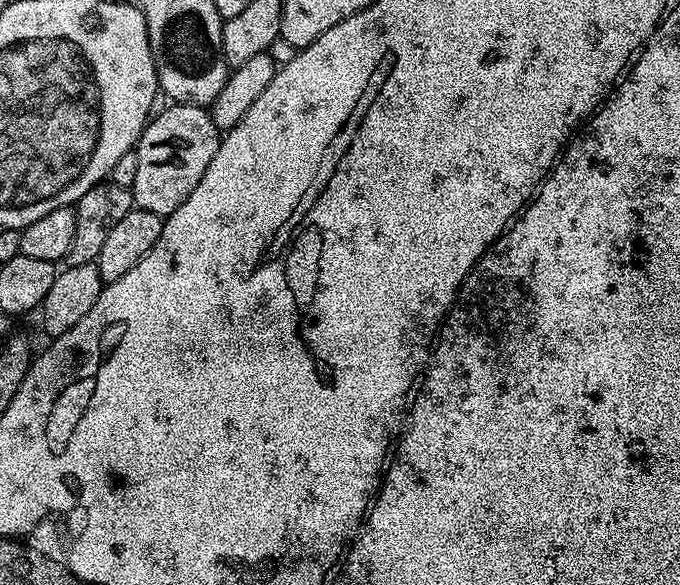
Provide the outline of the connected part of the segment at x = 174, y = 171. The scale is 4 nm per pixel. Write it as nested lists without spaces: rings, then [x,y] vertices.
[[[173,103],[167,107],[161,107],[149,119],[140,135],[140,141],[134,149],[138,158],[138,174],[134,174],[131,186],[135,207],[150,210],[165,218],[174,214],[174,210],[178,210],[178,206],[182,206],[182,202],[194,194],[194,186],[202,182],[206,166],[210,166],[214,154],[218,154],[222,135],[214,126],[208,108]]]

